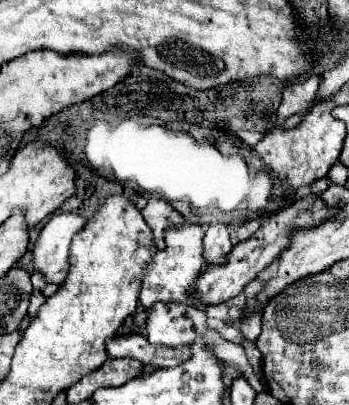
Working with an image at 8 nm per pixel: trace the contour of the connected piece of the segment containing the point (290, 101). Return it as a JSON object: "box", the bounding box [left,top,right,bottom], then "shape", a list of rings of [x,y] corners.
{"box":[277,77,318,119],"shape":[[[310,77],[308,81],[286,85],[286,89],[282,91],[282,103],[277,110],[277,118],[288,119],[292,115],[306,111],[314,101],[316,91],[318,91],[318,77]]]}

